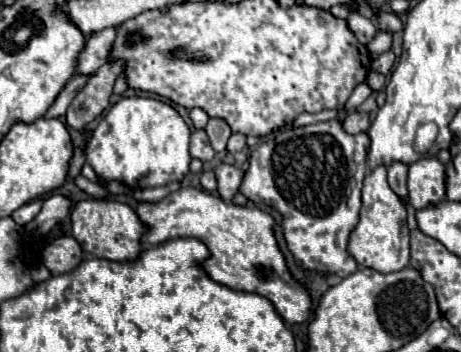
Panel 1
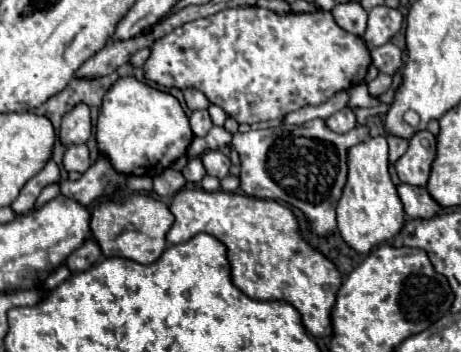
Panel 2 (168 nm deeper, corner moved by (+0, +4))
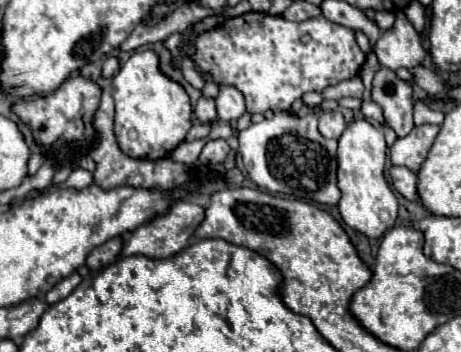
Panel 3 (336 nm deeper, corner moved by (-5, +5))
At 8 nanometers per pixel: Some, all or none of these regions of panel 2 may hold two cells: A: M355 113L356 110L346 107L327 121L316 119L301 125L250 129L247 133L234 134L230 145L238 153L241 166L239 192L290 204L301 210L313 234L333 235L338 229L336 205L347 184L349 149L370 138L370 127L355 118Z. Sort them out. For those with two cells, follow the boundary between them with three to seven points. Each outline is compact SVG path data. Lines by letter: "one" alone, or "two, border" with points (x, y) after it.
A: two, border (326, 121), (326, 124), (331, 129), (339, 133), (351, 129), (360, 121)

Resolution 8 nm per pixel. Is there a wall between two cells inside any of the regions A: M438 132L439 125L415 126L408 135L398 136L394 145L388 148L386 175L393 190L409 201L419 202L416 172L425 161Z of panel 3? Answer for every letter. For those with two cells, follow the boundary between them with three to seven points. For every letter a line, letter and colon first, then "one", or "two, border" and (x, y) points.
A: two, border (388, 165), (407, 166), (415, 172)

